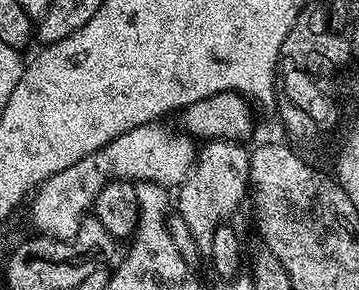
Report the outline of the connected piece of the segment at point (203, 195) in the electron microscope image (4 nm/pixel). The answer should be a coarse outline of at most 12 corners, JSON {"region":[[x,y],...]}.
{"region":[[206,140],[176,192],[196,246],[251,187],[250,152],[236,140]]}

